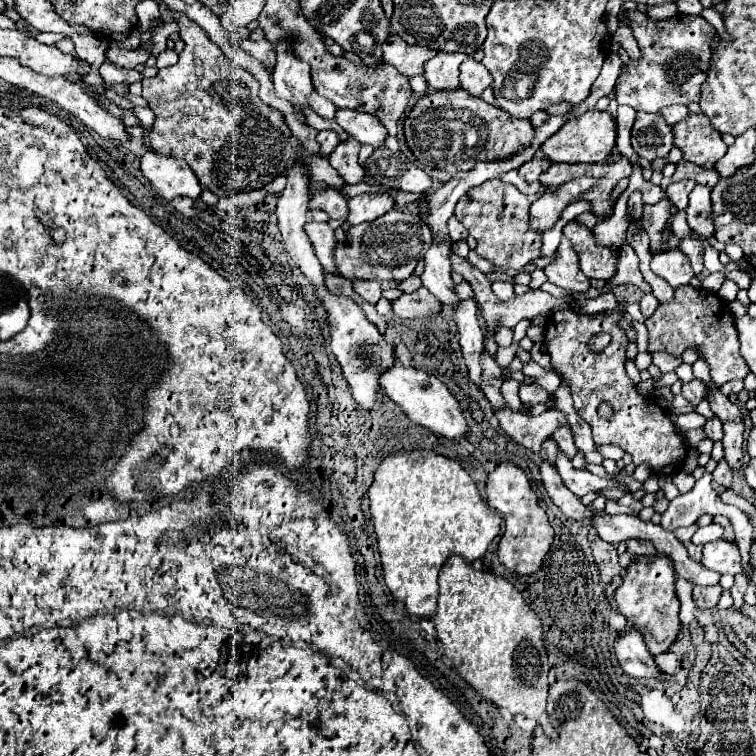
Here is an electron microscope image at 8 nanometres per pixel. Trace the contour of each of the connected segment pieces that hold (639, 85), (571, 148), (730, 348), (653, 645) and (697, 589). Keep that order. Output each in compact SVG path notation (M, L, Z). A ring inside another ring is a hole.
M640 10L630 12L634 22L632 30L642 50L642 60L630 62L628 74L622 74L616 82L618 104L628 104L634 110L660 112L672 104L692 104L700 100L700 88L708 78L712 62L712 44L720 44L716 28L702 16L678 14L670 20L650 20Z
M588 110L578 120L566 122L554 136L550 136L542 144L542 152L552 162L602 162L614 150L616 138L618 138L618 132L616 132L614 116L606 110L604 112Z
M694 286L676 288L676 296L670 304L660 304L658 310L646 320L650 332L648 352L668 352L676 358L682 356L684 350L696 350L698 358L704 358L710 366L712 382L720 388L724 382L742 380L750 372L748 364L738 352L738 332L734 326L734 318L728 310L728 302L722 300L716 292L708 292Z
M658 554L636 556L636 560L630 562L626 568L626 576L622 578L622 584L616 588L616 606L618 606L618 612L644 636L644 642L648 644L648 650L654 656L666 652L680 632L680 620L678 620L680 600L676 596L676 572L674 572L672 560L668 560L668 556L658 556Z
M694 586L694 602L700 610L714 608L718 604L718 598L722 594L722 586Z

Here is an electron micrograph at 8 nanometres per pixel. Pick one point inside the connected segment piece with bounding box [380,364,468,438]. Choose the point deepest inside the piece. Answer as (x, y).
(425, 400)

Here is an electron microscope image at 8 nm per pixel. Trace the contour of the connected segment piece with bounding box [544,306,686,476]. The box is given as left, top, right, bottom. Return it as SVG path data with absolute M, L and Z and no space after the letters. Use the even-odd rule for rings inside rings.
M618 306L610 312L600 314L580 314L574 310L558 310L546 318L546 334L544 346L552 358L552 368L564 378L572 398L574 410L580 418L584 418L590 428L596 444L618 444L624 452L634 458L634 464L648 462L658 476L670 476L680 472L682 462L686 458L686 444L680 434L676 434L674 424L670 424L668 412L662 410L654 398L646 398L636 392L636 386L626 376L624 360L626 360L626 332L620 328L620 318L624 310ZM608 332L612 334L610 344L604 352L594 352L590 348L590 340L596 334ZM600 402L608 402L614 408L614 418L602 420L596 414Z

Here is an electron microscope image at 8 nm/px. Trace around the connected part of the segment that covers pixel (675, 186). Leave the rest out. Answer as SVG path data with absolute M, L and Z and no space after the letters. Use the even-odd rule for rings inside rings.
M696 180L672 182L672 184L666 188L666 194L670 196L670 200L674 202L674 206L676 206L678 210L686 210L686 206L688 206L688 194L692 192L692 188L694 188L696 184L698 184Z

